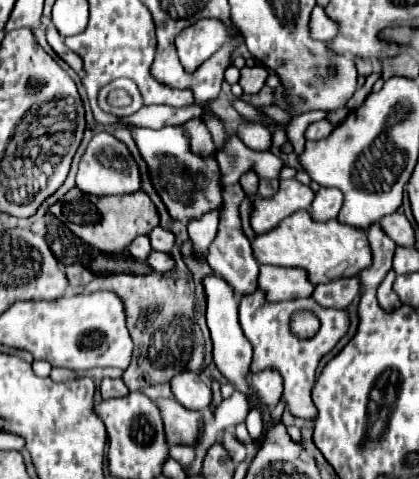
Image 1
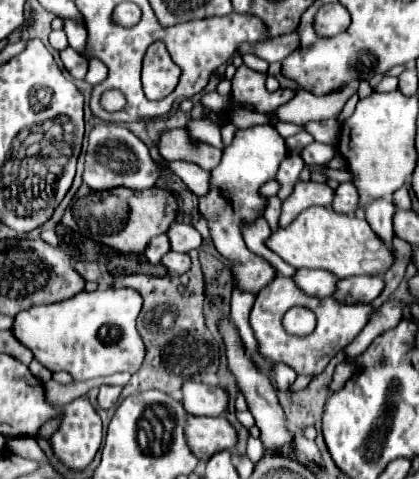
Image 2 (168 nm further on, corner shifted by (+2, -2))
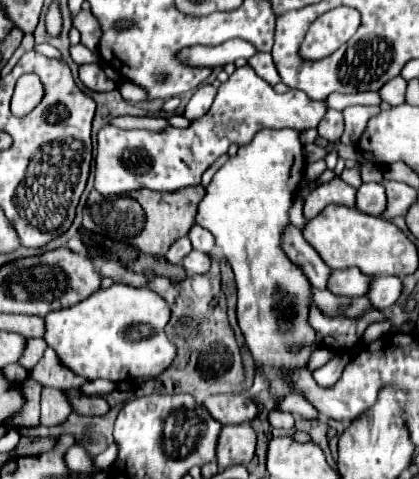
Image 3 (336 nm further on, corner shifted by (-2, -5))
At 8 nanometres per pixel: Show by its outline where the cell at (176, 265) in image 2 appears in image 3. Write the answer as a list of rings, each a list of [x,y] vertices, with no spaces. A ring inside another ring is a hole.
[[[191,251],[185,261],[183,267],[189,275],[197,275],[197,273],[207,273],[211,267],[211,257],[207,253],[199,253],[199,251]]]

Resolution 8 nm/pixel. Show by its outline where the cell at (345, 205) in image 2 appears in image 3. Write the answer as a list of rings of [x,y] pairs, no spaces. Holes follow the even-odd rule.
[[[363,183],[357,189],[357,209],[371,215],[381,215],[387,207],[385,187],[381,183]]]

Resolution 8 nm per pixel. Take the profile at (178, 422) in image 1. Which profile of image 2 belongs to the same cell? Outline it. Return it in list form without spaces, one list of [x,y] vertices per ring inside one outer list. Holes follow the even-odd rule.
[[[187,416],[185,438],[189,450],[203,462],[219,450],[229,450],[237,442],[235,428],[225,416]]]

